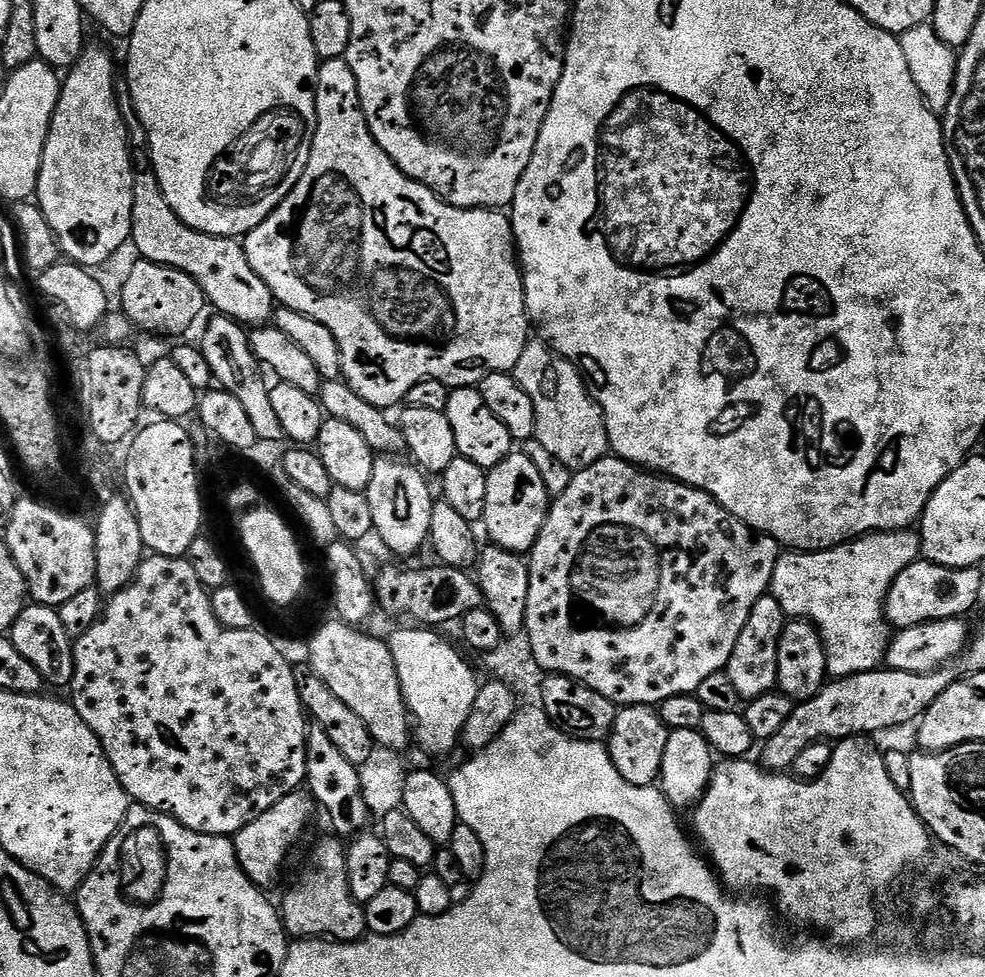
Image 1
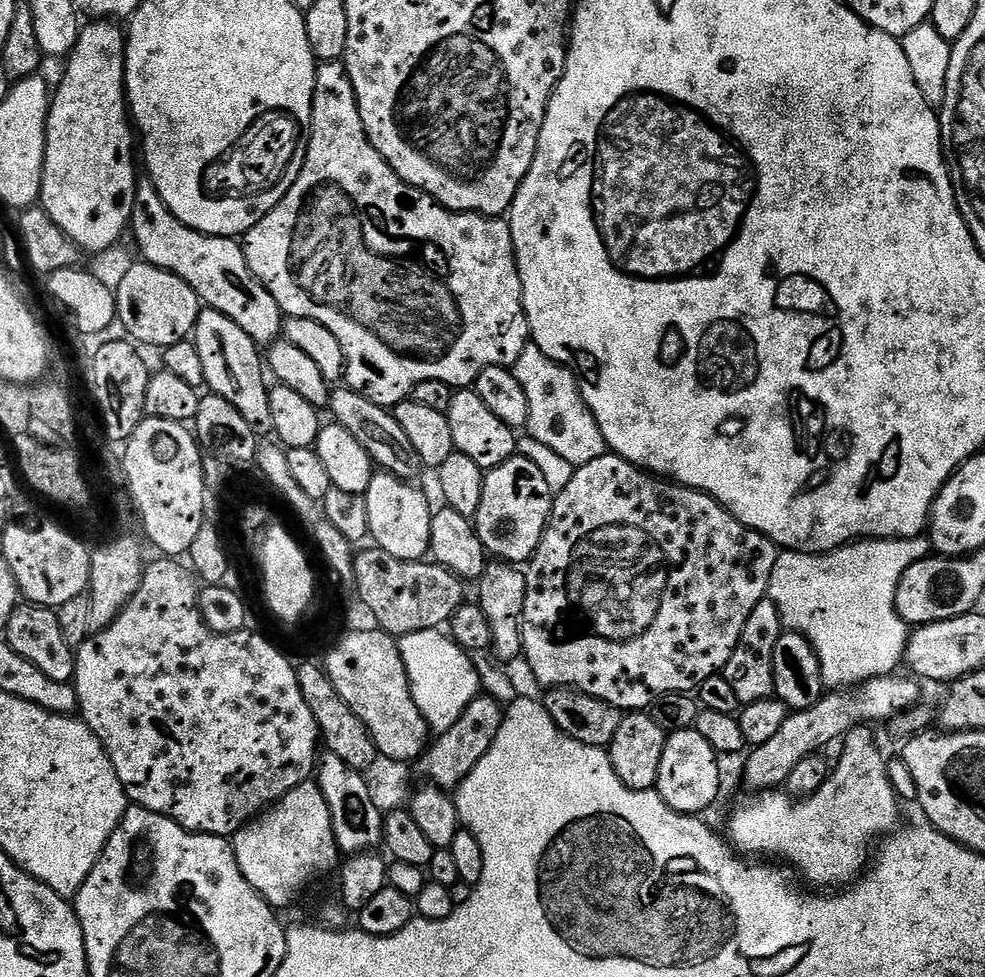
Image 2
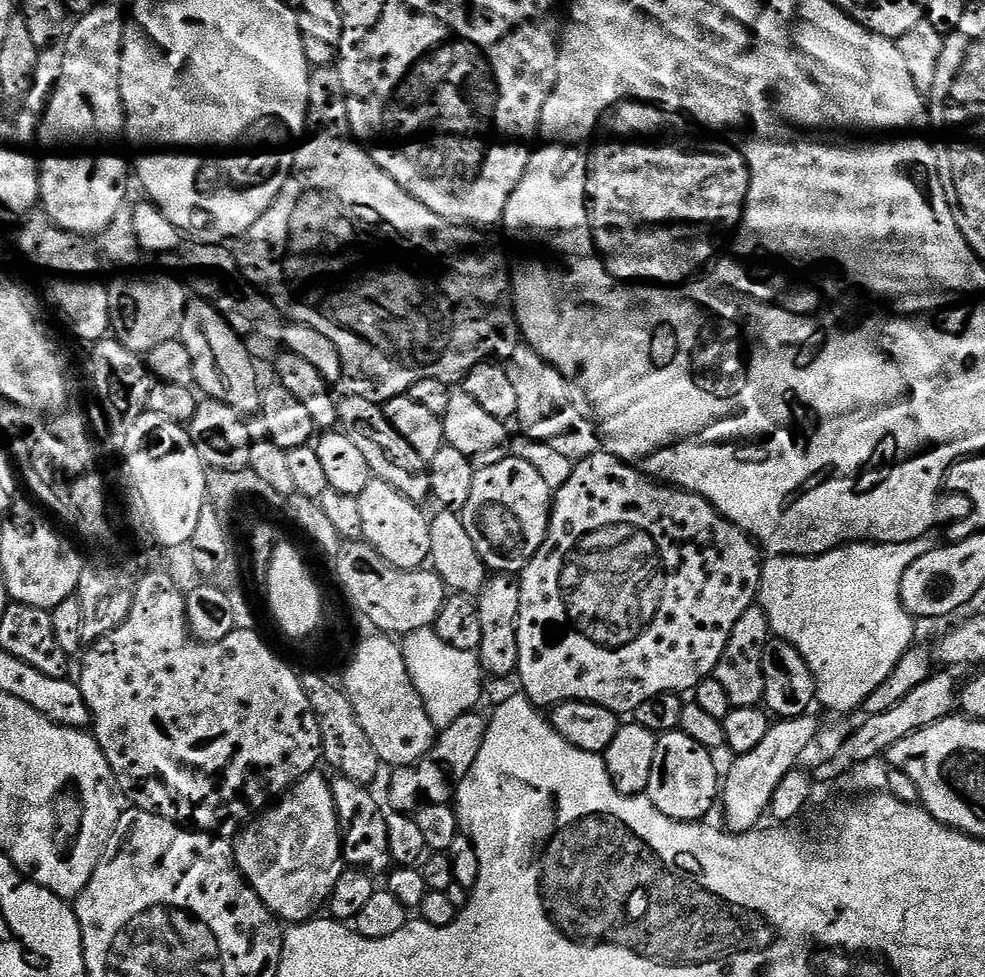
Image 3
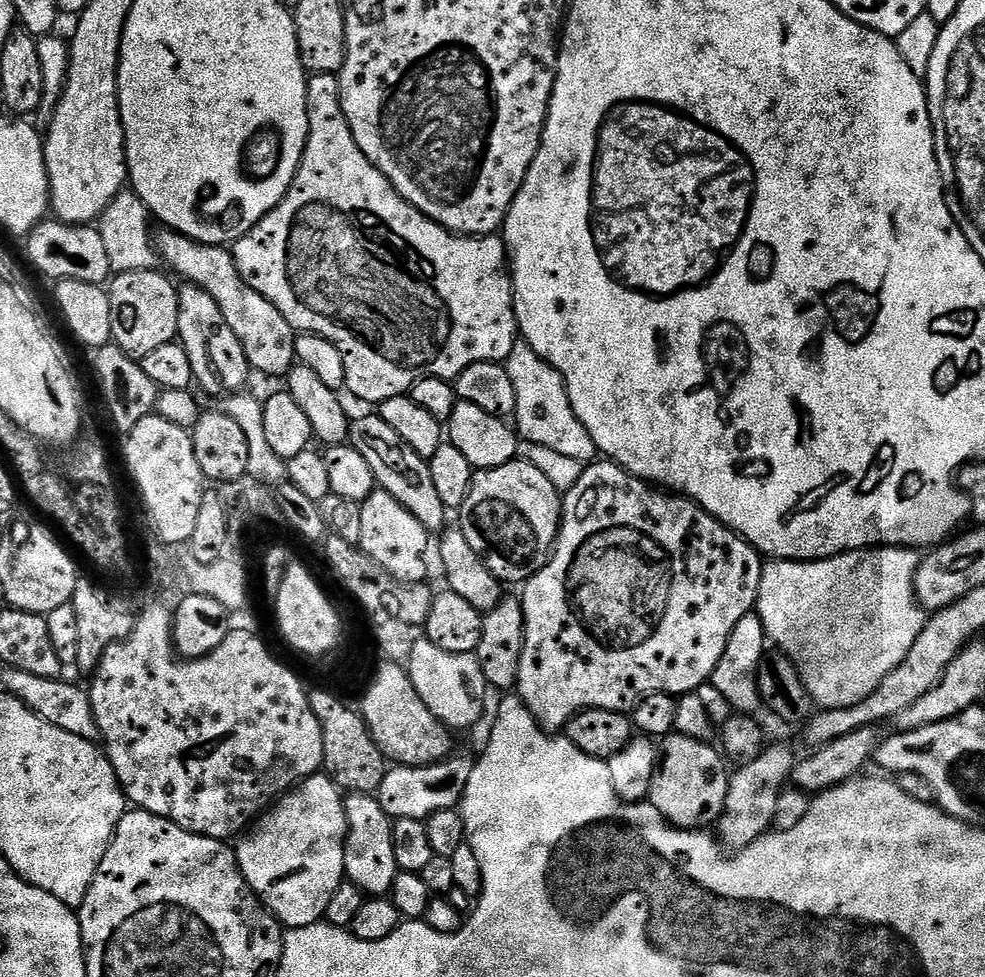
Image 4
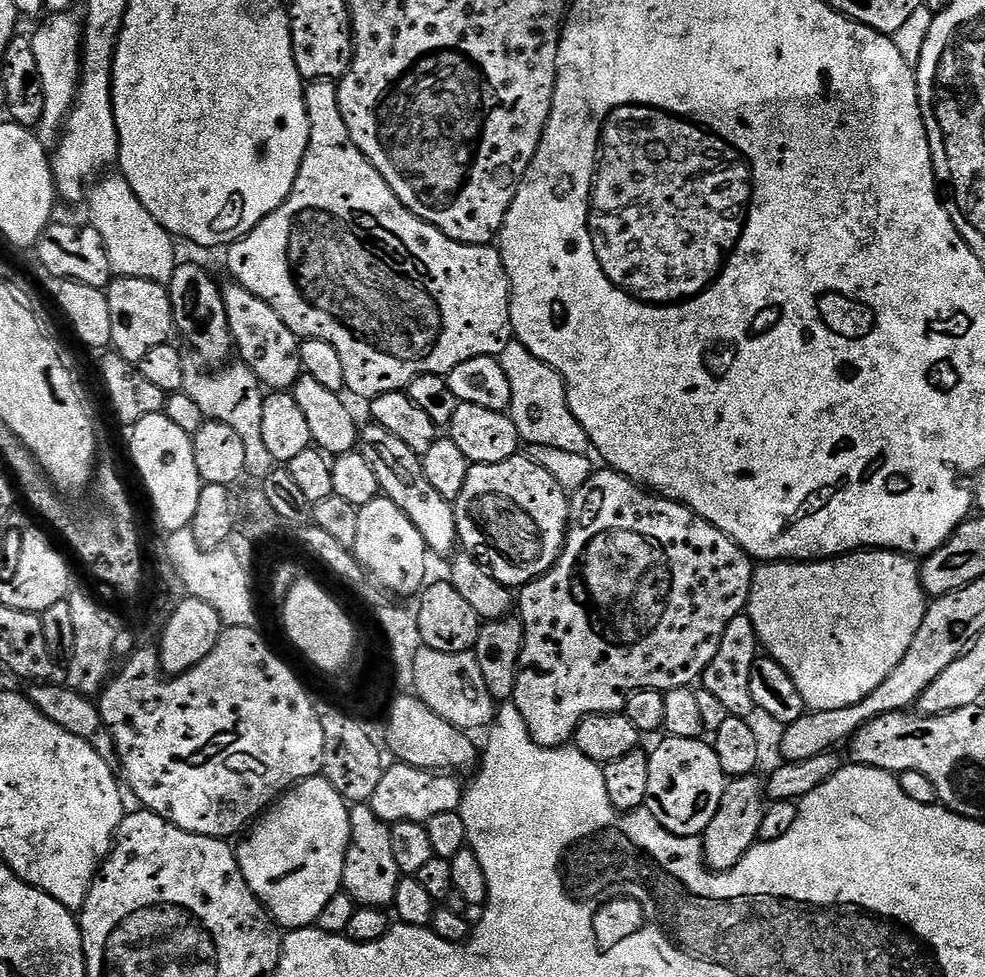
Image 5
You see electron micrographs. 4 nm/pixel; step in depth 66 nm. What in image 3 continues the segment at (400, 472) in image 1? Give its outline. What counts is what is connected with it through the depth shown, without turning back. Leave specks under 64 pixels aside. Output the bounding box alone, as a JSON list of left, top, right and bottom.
[358,479,430,570]

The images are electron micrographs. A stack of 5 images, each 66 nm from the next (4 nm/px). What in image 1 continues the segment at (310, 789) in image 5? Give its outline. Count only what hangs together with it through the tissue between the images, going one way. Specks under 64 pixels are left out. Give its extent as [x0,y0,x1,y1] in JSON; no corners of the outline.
[234,790,318,886]

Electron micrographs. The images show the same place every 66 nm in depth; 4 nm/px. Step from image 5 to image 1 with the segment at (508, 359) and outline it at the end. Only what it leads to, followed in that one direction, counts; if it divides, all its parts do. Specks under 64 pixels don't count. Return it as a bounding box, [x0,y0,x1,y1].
[514,338,609,470]

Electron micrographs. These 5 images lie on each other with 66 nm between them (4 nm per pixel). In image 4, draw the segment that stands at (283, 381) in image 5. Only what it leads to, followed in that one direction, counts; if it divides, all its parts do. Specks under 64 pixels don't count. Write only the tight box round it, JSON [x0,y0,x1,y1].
[154,230,297,377]

